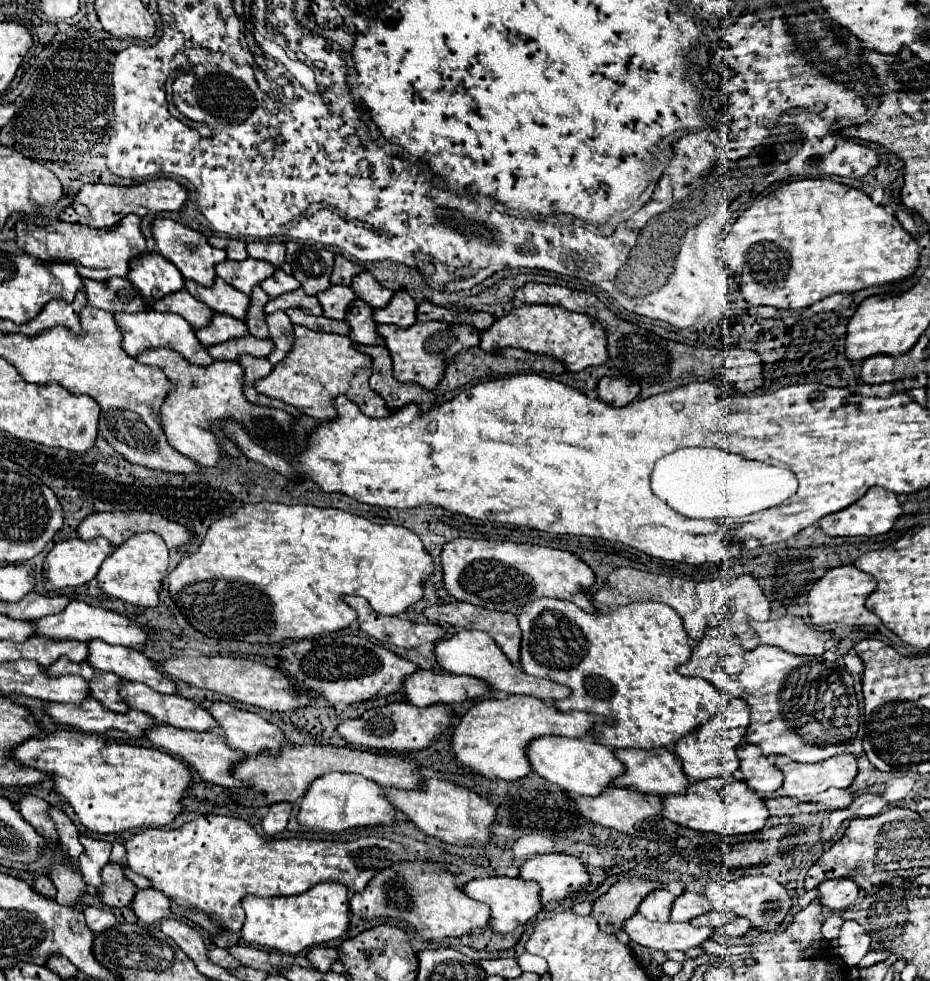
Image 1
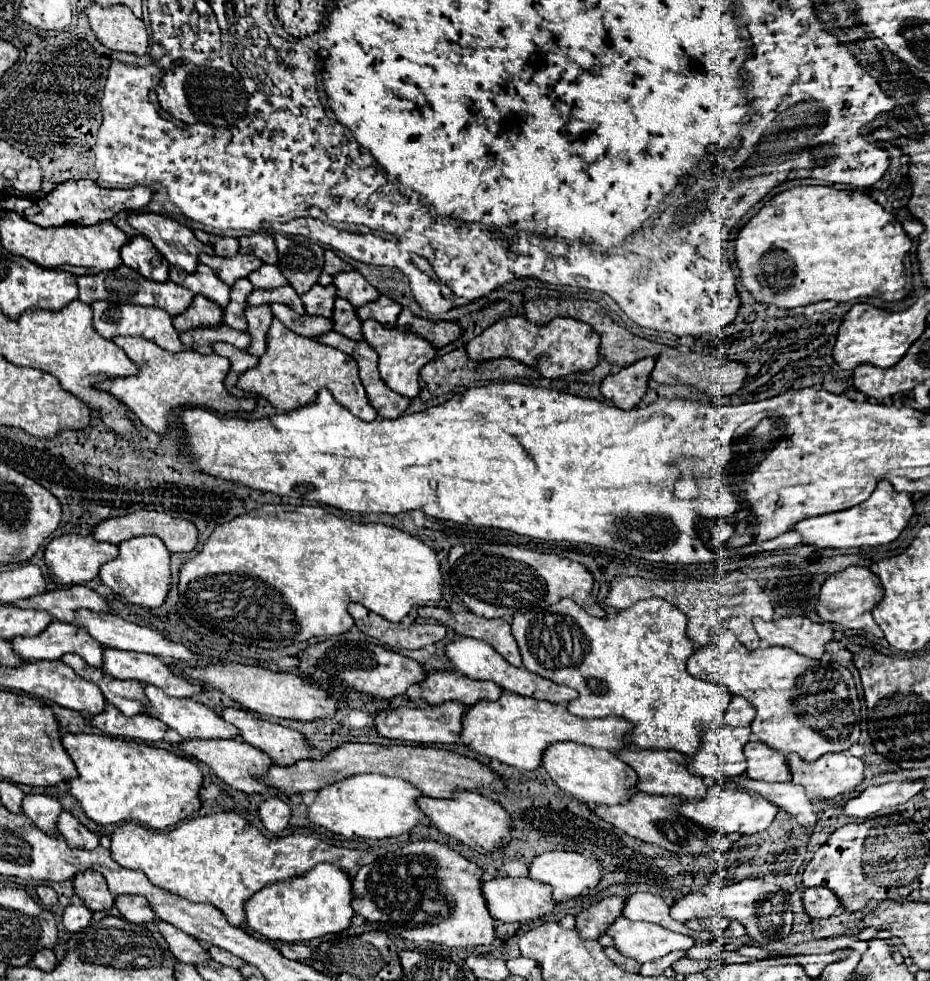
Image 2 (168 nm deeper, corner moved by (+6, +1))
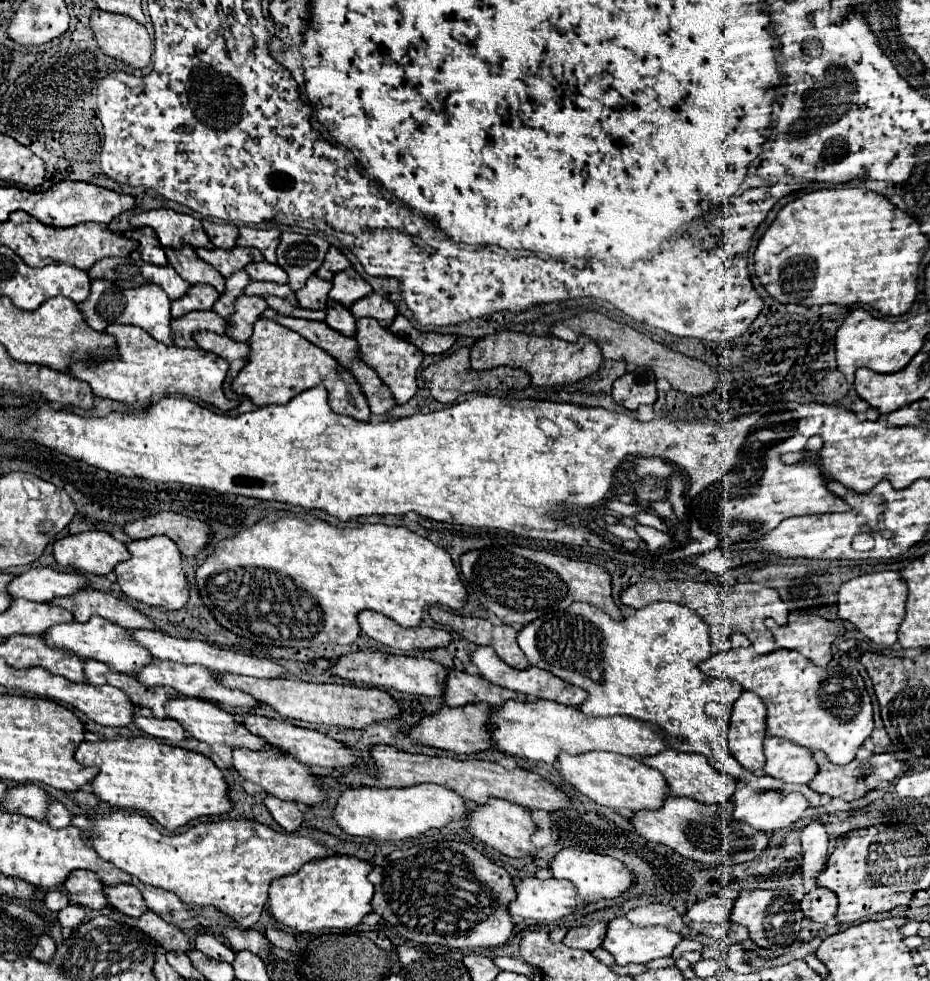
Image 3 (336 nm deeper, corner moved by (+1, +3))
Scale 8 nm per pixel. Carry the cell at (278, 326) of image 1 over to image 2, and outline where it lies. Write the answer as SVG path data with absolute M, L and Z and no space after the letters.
M267 304L259 306L259 308L253 308L249 306L245 310L245 318L249 322L249 334L251 334L251 346L249 346L249 354L261 358L267 350L267 332L269 332L269 326L271 326L271 320L273 320L273 312Z

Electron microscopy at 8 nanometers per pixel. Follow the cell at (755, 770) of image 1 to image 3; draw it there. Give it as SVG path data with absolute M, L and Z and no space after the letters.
M768 736L764 742L764 754L764 772L782 782L808 784L818 772L818 764L812 758L812 750L798 746L786 738Z

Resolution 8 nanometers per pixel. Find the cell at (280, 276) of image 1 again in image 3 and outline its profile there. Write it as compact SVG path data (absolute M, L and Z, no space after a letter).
M252 262L248 264L248 268L244 268L250 276L250 280L268 280L268 282L276 282L276 284L286 284L288 276L286 272L278 266L278 264L270 264L270 262Z

